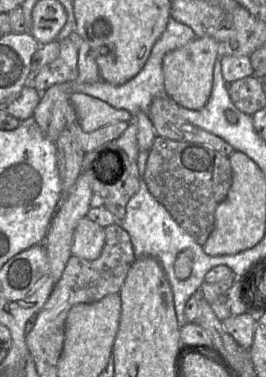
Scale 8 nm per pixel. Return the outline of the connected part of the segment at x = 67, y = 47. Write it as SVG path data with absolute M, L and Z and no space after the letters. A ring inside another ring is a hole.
M69 36L60 41L59 56L33 77L33 87L42 93L55 84L76 81L79 75L78 52L79 48Z

